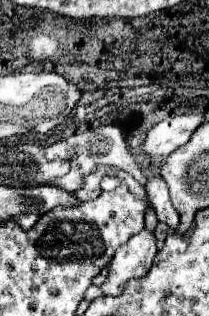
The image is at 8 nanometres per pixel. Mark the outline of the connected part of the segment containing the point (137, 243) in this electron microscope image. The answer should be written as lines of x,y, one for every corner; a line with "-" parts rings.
147,228
137,232
129,242
117,248
107,282
103,284
103,292
107,296
121,294
121,286
131,278
141,278
151,268
151,262
157,254
155,234

